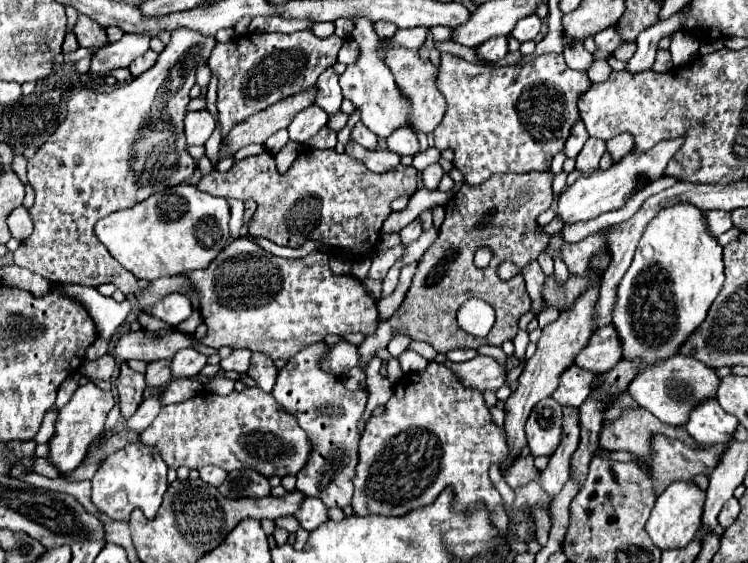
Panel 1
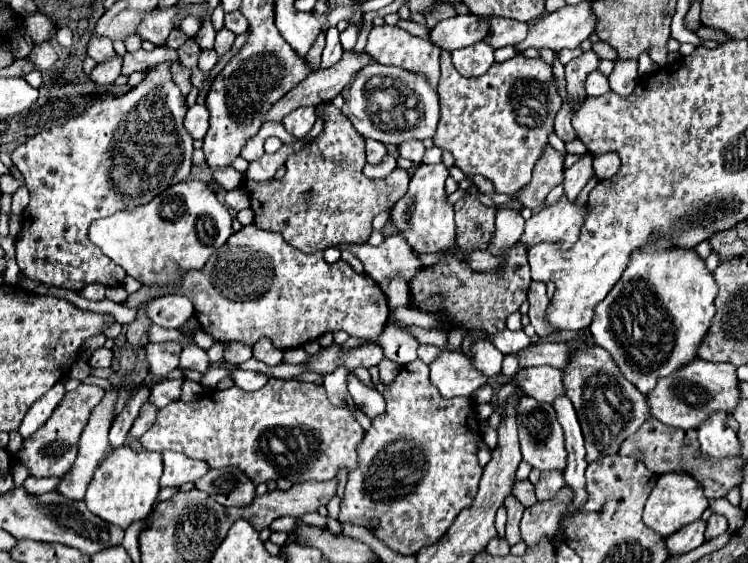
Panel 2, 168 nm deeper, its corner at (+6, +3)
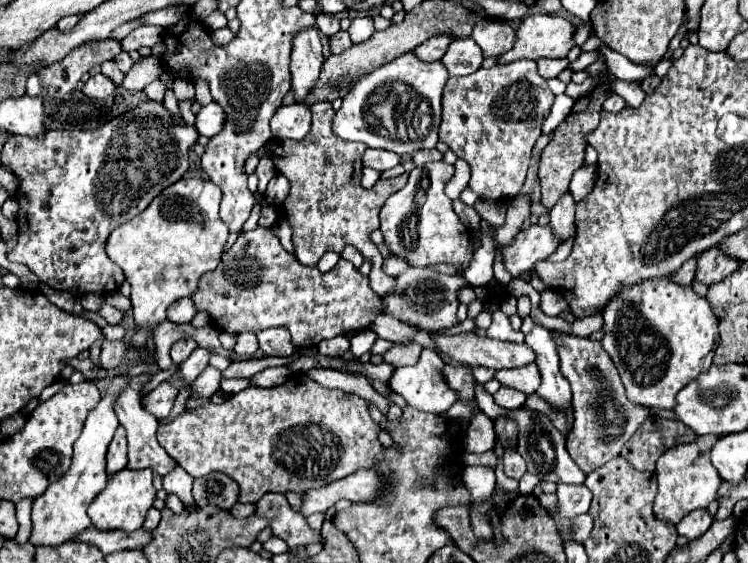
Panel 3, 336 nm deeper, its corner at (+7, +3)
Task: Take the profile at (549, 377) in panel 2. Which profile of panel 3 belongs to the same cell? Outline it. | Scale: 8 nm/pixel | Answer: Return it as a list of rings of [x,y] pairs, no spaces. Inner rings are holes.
[[[529,363],[525,367],[517,367],[517,369],[497,371],[495,379],[501,381],[501,385],[505,385],[505,387],[513,387],[517,391],[523,391],[525,395],[533,395],[541,383],[539,367],[535,363]]]

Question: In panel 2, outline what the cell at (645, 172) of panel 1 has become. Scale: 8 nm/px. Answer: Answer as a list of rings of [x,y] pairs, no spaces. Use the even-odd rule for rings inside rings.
[[[560,199],[554,207],[542,209],[526,221],[526,231],[520,243],[530,249],[532,245],[548,241],[558,243],[560,251],[566,251],[576,243],[586,213],[586,205],[578,207],[576,201],[568,203],[568,199]]]

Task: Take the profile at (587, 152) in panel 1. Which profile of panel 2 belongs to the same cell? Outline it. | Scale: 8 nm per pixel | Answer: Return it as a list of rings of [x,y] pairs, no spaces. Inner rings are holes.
[[[586,153],[586,155],[582,155],[582,159],[578,163],[574,163],[572,167],[566,169],[564,183],[562,183],[564,185],[564,197],[568,201],[574,201],[576,195],[582,191],[582,187],[590,181],[592,173],[594,173],[592,171],[592,155]]]

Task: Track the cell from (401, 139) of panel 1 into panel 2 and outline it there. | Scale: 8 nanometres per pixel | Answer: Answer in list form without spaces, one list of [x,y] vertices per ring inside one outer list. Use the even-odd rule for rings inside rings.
[[[408,141],[408,143],[402,143],[402,145],[398,147],[398,151],[400,151],[400,157],[410,159],[412,163],[418,163],[418,165],[420,165],[426,147],[424,147],[422,141]]]

